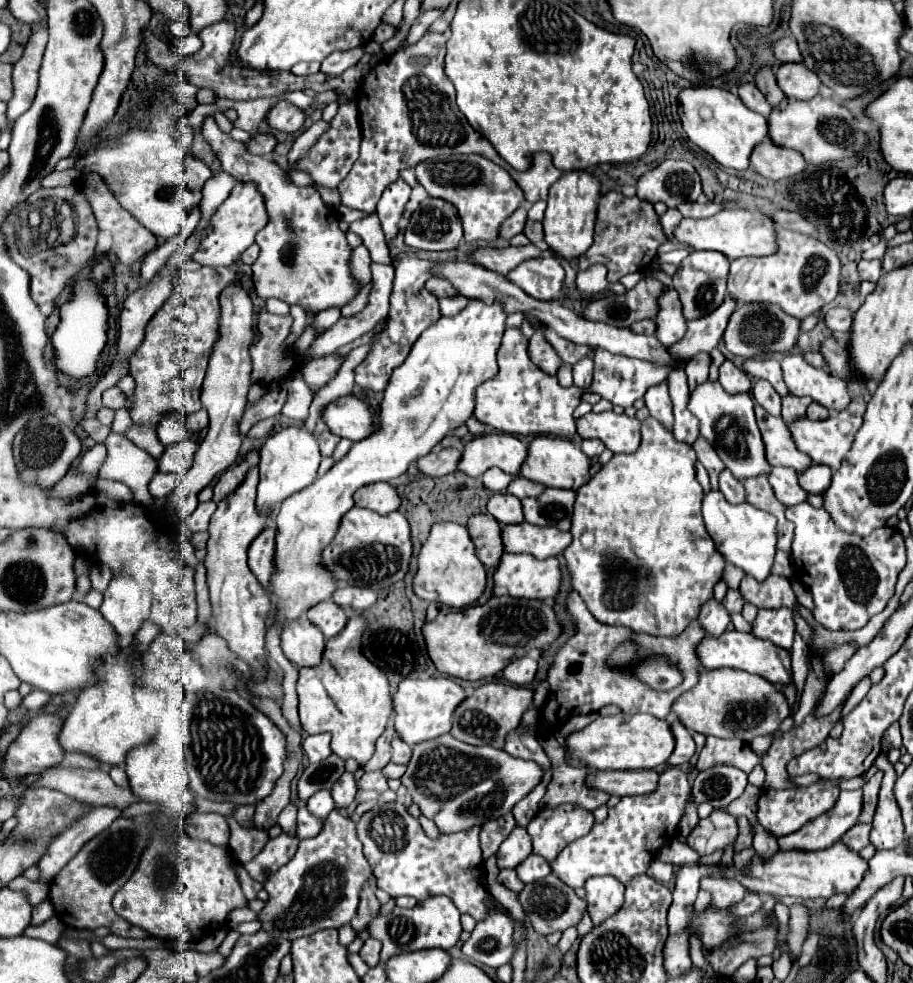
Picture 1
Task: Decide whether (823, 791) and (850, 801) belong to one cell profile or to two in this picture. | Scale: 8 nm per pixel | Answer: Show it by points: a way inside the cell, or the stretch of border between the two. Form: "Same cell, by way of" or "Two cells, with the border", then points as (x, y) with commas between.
Two cells, with the border (778, 839), (788, 834), (796, 833), (796, 830), (803, 829), (808, 822), (819, 818), (822, 814), (827, 814), (836, 805), (841, 792)

